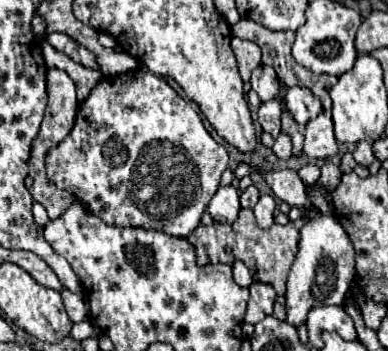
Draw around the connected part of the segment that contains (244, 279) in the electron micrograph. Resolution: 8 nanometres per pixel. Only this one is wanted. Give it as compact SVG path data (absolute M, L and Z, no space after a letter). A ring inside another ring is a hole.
M235 259L235 263L233 263L233 279L235 279L235 283L241 285L241 287L249 287L249 285L253 283L249 269L247 269L239 259Z

